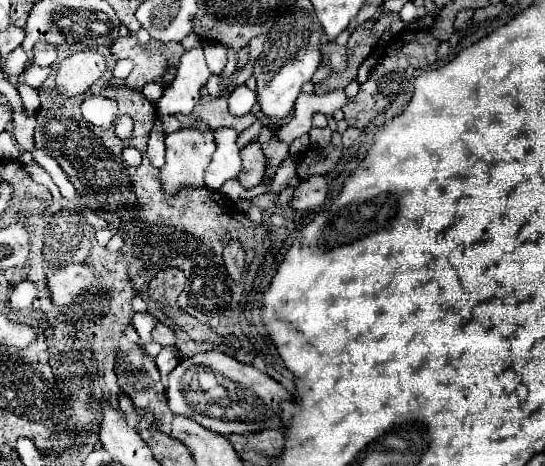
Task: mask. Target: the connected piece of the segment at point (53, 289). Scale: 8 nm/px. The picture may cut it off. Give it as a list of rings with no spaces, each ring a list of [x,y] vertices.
[[[71,264],[65,268],[51,270],[51,276],[47,276],[51,302],[55,306],[71,304],[83,290],[91,286],[93,280],[95,280],[95,272],[87,264]]]

